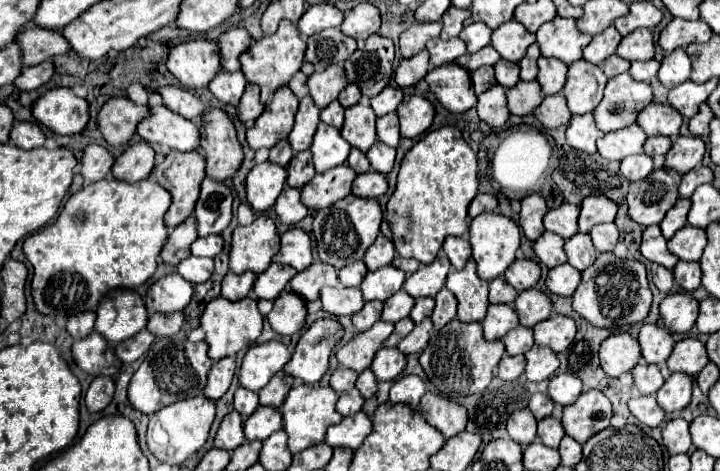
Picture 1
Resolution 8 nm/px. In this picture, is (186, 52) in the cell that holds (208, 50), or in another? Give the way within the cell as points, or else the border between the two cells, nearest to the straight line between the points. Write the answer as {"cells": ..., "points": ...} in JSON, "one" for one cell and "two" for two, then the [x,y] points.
{"cells":"one","points":[[197,48]]}

